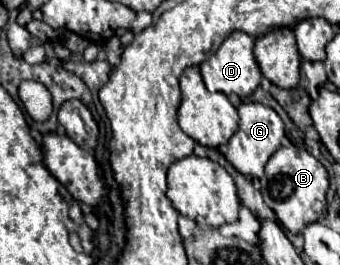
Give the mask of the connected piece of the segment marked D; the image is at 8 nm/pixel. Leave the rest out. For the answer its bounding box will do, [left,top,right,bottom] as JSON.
[199,30,263,98]

